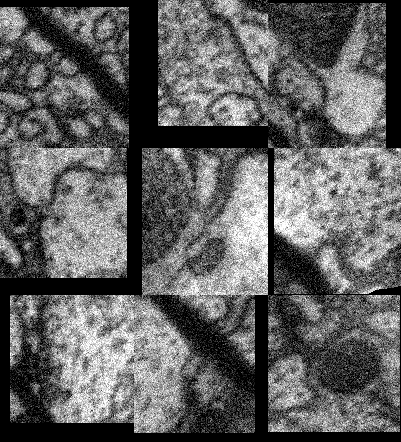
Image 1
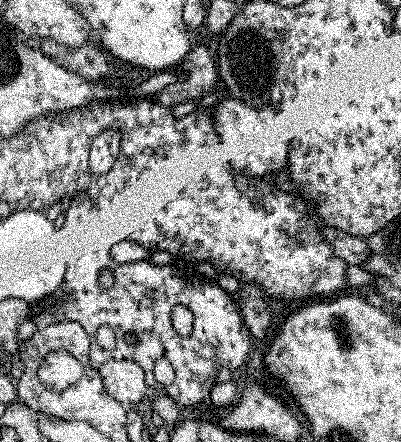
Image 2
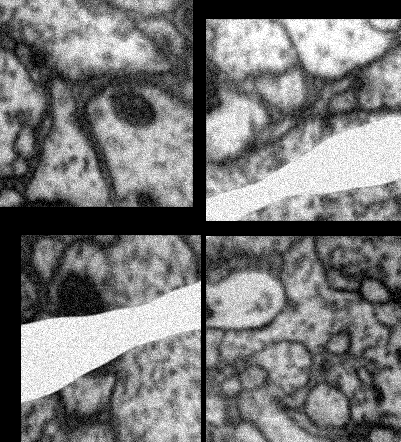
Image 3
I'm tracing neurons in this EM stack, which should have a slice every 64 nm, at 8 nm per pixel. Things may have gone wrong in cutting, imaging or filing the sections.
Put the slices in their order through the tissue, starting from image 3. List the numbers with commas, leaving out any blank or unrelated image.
3, 2, 1

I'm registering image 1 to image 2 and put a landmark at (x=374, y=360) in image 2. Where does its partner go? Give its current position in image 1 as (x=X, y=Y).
(x=139, y=395)

